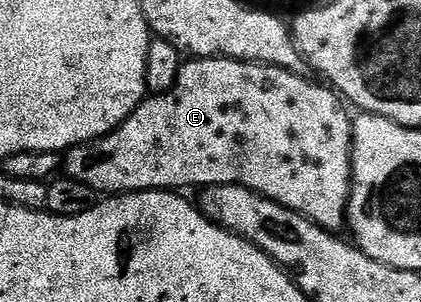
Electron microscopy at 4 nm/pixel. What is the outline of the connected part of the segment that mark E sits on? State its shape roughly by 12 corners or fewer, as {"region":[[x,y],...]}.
{"region":[[183,60],[64,154],[98,195],[243,185],[347,228],[351,114],[275,65]]}

